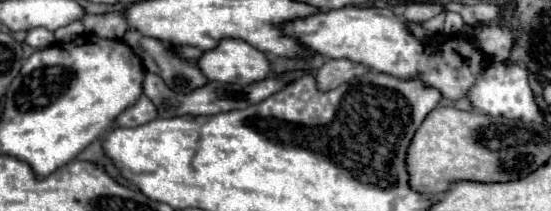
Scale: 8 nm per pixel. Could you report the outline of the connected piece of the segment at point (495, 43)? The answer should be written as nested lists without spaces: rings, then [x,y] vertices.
[[[487,25],[483,27],[483,53],[491,57],[491,61],[505,61],[513,47],[513,33],[509,29]]]

